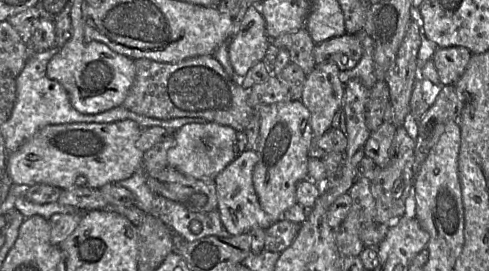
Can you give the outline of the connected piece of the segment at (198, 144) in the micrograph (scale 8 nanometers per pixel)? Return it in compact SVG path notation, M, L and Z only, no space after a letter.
M214 122L186 124L174 133L175 145L167 152L168 166L201 180L215 179L235 158L237 131Z

